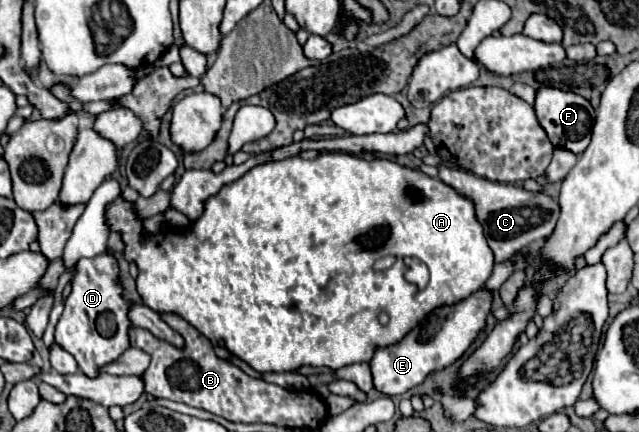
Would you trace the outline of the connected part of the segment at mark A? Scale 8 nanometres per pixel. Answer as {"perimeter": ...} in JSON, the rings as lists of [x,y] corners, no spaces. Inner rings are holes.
{"perimeter":[[[321,152],[313,160],[303,160],[299,156],[291,156],[289,160],[275,160],[269,164],[257,164],[257,168],[251,168],[235,180],[233,184],[225,184],[217,194],[213,194],[205,202],[203,214],[187,228],[185,234],[179,234],[183,230],[179,228],[165,228],[157,234],[145,234],[143,236],[143,220],[139,218],[139,208],[135,202],[125,200],[119,196],[113,204],[107,208],[107,224],[111,232],[117,232],[125,244],[123,256],[127,262],[135,262],[139,268],[137,276],[137,292],[143,298],[143,302],[153,308],[157,314],[177,314],[183,320],[187,320],[191,326],[195,326],[205,338],[215,342],[215,338],[221,338],[225,342],[225,348],[237,356],[239,360],[247,362],[257,372],[291,372],[301,366],[329,366],[329,368],[343,368],[355,362],[369,362],[373,356],[373,350],[377,346],[389,346],[399,342],[413,326],[417,326],[419,320],[423,320],[431,310],[443,304],[455,304],[475,290],[479,290],[485,280],[489,280],[495,256],[485,240],[485,232],[481,222],[475,214],[475,204],[461,196],[455,188],[449,188],[449,184],[441,182],[439,178],[431,178],[423,174],[421,170],[413,170],[407,166],[401,166],[391,160],[375,158],[375,160],[363,160],[353,154],[345,152]],[[413,256],[427,264],[431,272],[429,286],[425,290],[417,290],[407,280],[403,280],[403,258]],[[379,312],[389,314],[389,324],[383,326],[379,322]]]}

